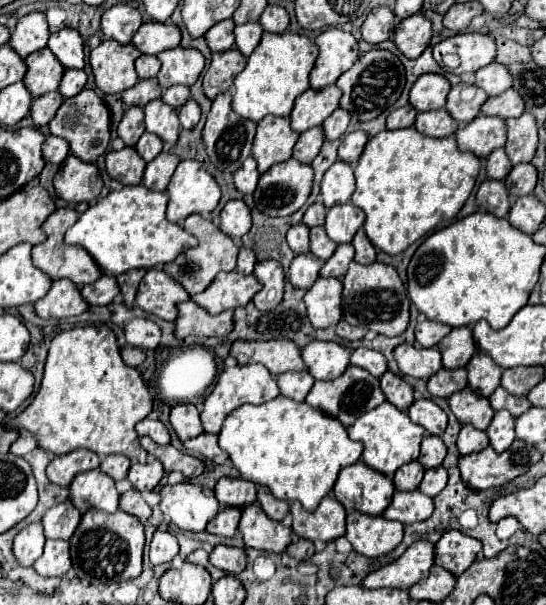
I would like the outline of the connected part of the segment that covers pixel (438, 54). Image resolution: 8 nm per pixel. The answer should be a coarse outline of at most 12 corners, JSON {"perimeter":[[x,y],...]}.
{"perimeter":[[462,32],[434,46],[444,54],[458,54],[460,76],[488,66],[496,42],[486,32]]}

